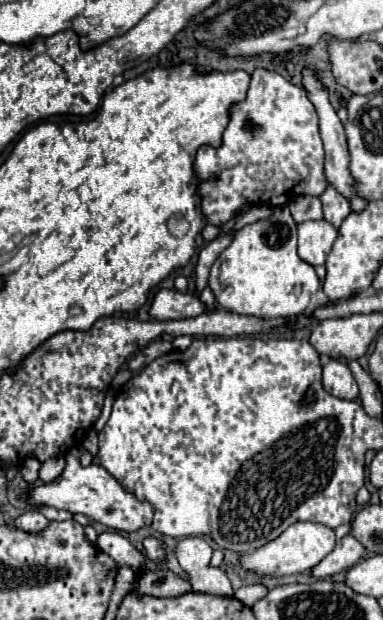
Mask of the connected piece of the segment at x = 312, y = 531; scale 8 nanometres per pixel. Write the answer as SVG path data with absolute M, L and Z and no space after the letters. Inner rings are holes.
M295 522L291 524L279 538L267 542L259 550L251 554L243 554L241 566L247 570L255 570L257 574L269 576L285 576L285 574L299 574L313 570L331 550L335 548L335 530L315 522Z

